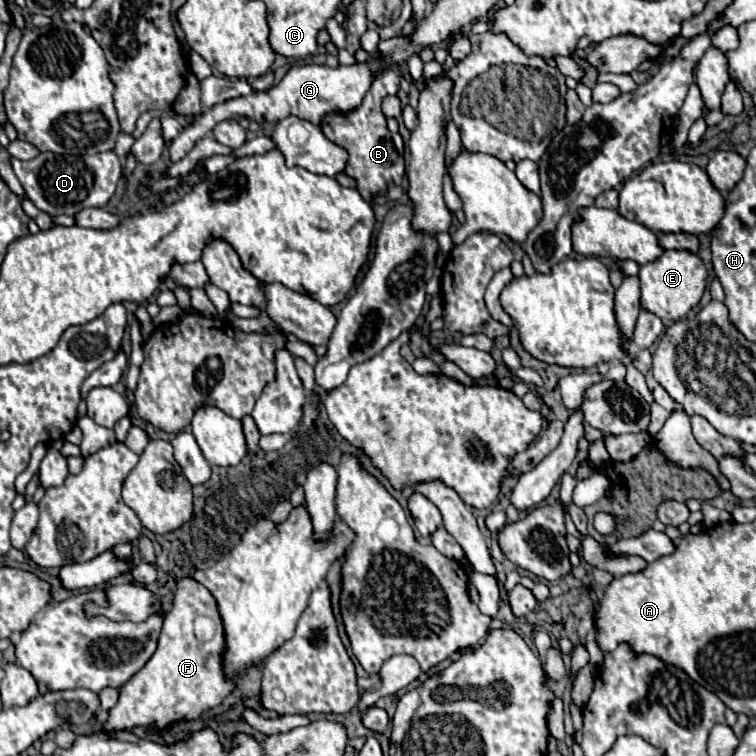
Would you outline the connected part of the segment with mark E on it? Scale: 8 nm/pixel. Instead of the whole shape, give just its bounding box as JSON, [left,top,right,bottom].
[640,250,706,320]

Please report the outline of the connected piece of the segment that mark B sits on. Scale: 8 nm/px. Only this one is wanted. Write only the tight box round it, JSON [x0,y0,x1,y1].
[322,70,404,200]

